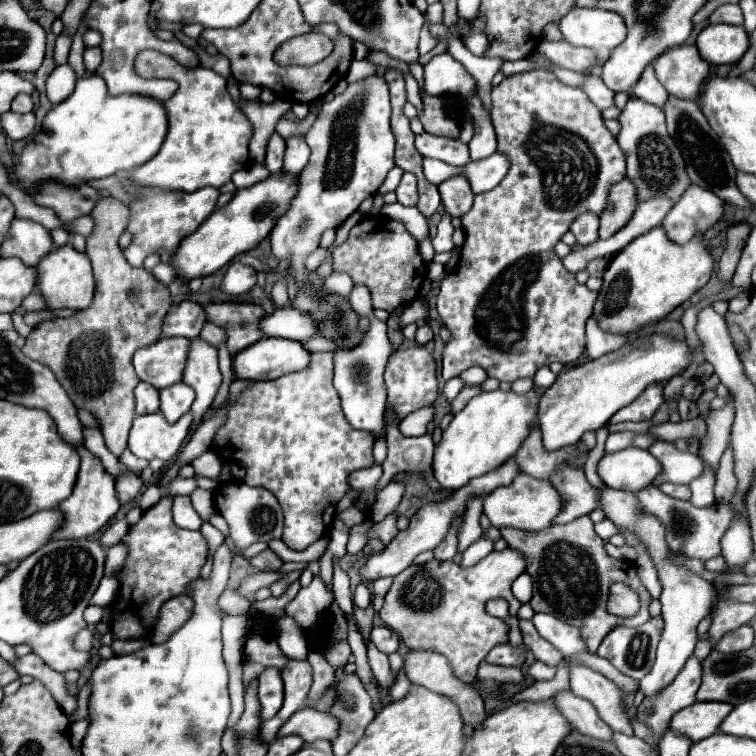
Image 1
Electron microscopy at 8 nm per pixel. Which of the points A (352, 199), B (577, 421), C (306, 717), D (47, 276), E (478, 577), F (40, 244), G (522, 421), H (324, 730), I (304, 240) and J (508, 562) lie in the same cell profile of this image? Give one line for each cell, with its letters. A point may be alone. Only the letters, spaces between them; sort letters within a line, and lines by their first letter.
A I
B
C H
D
E J
F
G

